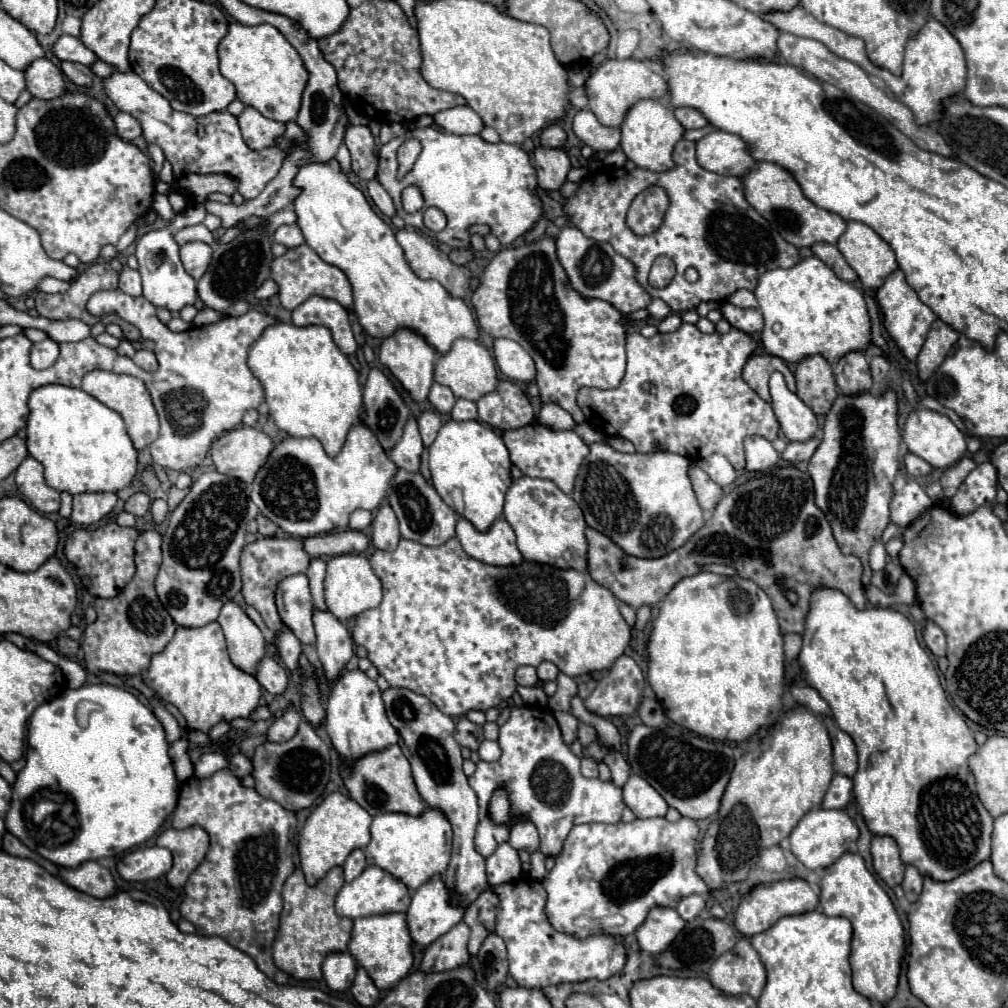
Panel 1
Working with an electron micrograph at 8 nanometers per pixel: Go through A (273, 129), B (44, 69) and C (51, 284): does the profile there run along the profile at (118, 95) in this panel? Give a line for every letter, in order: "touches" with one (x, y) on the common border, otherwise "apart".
A: touches (245, 140)
B: apart
C: apart

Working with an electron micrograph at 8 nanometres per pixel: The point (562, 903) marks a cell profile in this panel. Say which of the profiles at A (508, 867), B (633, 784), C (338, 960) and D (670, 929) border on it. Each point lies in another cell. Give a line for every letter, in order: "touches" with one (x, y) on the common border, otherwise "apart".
A: apart
B: touches (650, 817)
C: apart
D: touches (649, 912)

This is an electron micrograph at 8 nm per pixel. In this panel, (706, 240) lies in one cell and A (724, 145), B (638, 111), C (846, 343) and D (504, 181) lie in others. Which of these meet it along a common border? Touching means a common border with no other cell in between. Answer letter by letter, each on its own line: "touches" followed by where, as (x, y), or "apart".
A: touches (708, 169)
B: touches (661, 171)
C: touches (773, 269)
D: apart

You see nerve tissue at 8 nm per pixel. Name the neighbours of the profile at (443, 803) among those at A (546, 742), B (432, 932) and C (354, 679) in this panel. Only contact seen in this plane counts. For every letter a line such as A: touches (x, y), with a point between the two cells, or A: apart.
A: touches (478, 818)
B: touches (446, 883)
C: touches (389, 719)

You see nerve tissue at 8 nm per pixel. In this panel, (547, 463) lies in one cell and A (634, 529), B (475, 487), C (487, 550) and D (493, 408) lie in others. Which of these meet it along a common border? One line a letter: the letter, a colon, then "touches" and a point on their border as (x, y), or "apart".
A: touches (579, 469)
B: touches (505, 447)
C: apart
D: touches (518, 427)

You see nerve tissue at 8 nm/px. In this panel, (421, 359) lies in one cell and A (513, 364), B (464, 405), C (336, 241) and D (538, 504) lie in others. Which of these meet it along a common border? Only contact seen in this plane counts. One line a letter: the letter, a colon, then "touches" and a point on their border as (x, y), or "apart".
A: apart
B: apart
C: touches (418, 332)
D: apart

